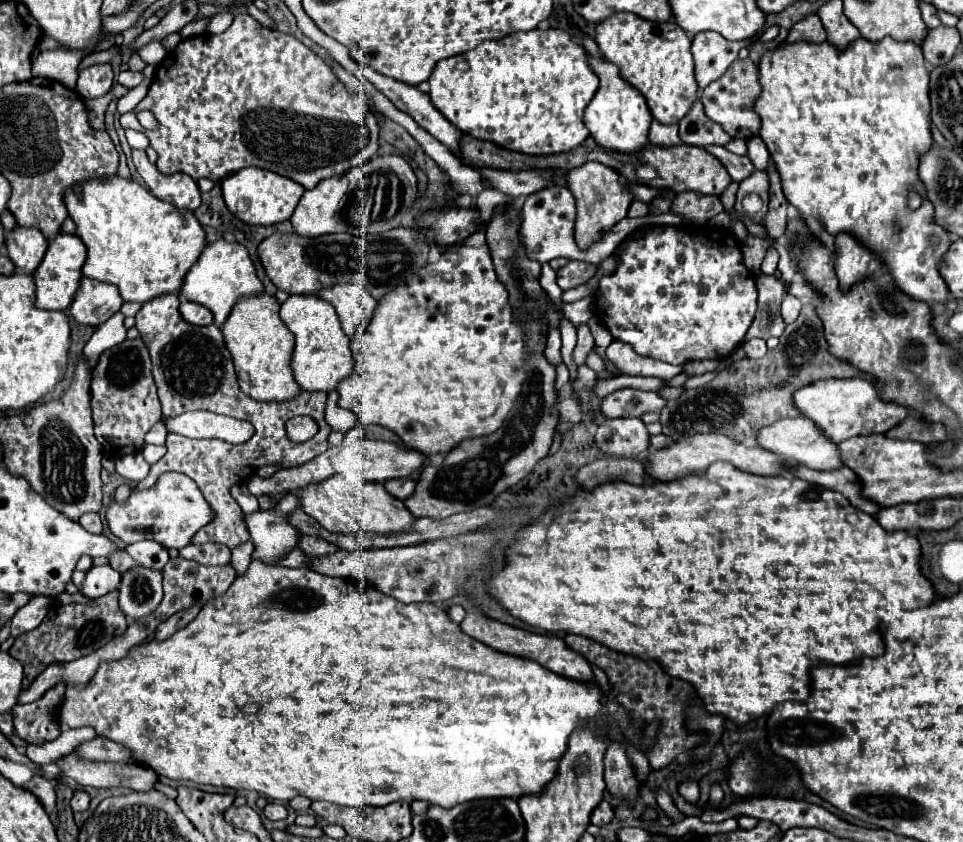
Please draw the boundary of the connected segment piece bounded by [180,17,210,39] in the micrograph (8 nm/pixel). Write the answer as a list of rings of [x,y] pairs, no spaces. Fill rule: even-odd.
[[[206,17],[199,20],[194,20],[188,23],[181,31],[180,35],[182,39],[189,37],[199,36],[206,32],[206,26],[210,20],[210,17]]]

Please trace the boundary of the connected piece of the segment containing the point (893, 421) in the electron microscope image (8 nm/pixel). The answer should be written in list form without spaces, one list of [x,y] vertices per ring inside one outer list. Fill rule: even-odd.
[[[854,376],[854,378],[846,378],[846,380],[812,382],[808,386],[798,388],[794,392],[792,402],[802,416],[810,418],[820,430],[824,430],[822,434],[826,434],[826,438],[830,438],[836,444],[846,438],[852,438],[852,436],[884,434],[910,414],[910,410],[904,410],[902,406],[898,406],[894,402],[882,400],[878,388],[862,376]]]

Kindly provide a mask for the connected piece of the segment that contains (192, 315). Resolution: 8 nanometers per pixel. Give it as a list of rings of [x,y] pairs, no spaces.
[[[180,300],[180,306],[178,306],[178,312],[182,312],[182,318],[194,326],[208,326],[214,322],[212,314],[208,308],[200,306],[200,304],[194,304],[194,302],[188,302],[188,300]]]

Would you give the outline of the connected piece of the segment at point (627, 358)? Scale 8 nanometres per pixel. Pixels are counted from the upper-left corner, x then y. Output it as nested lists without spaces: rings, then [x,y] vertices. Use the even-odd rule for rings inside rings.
[[[613,340],[608,346],[606,356],[622,374],[628,376],[656,376],[662,380],[670,380],[682,372],[682,366],[672,366],[654,358],[642,358],[634,352],[632,346],[618,340]]]

